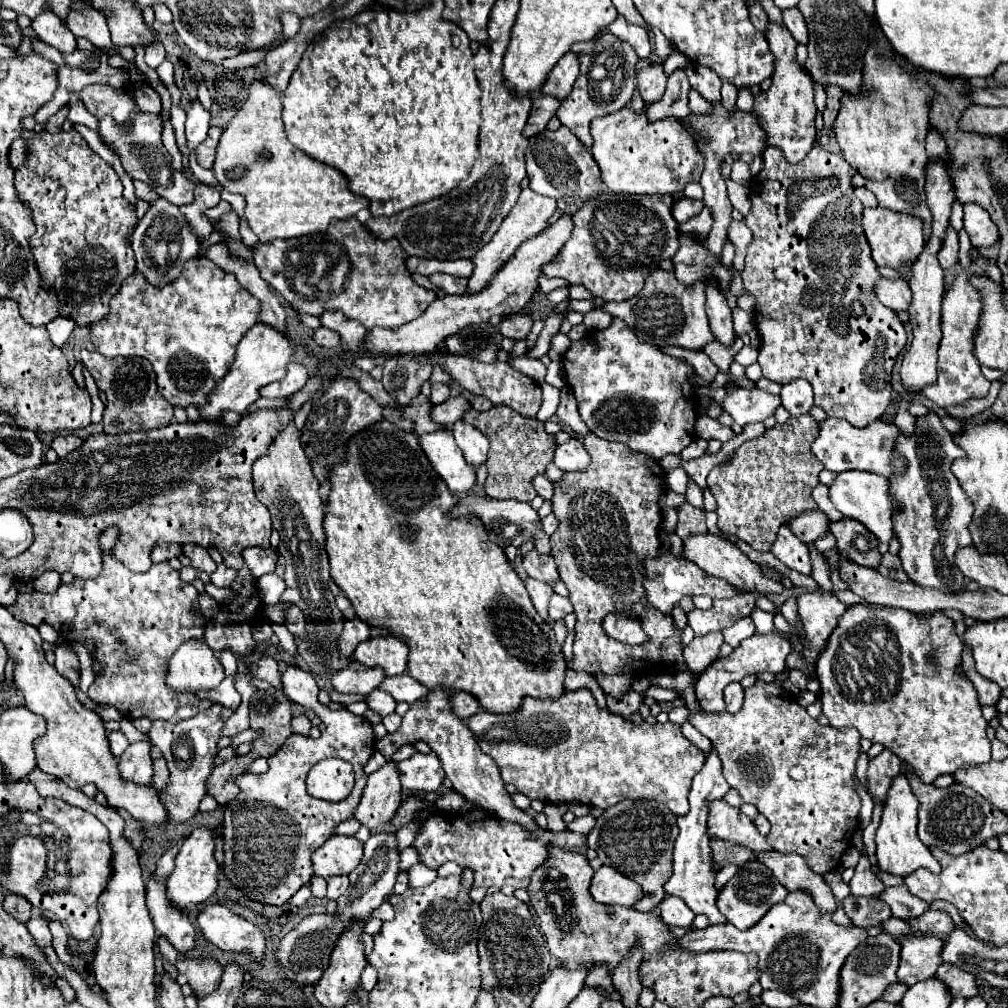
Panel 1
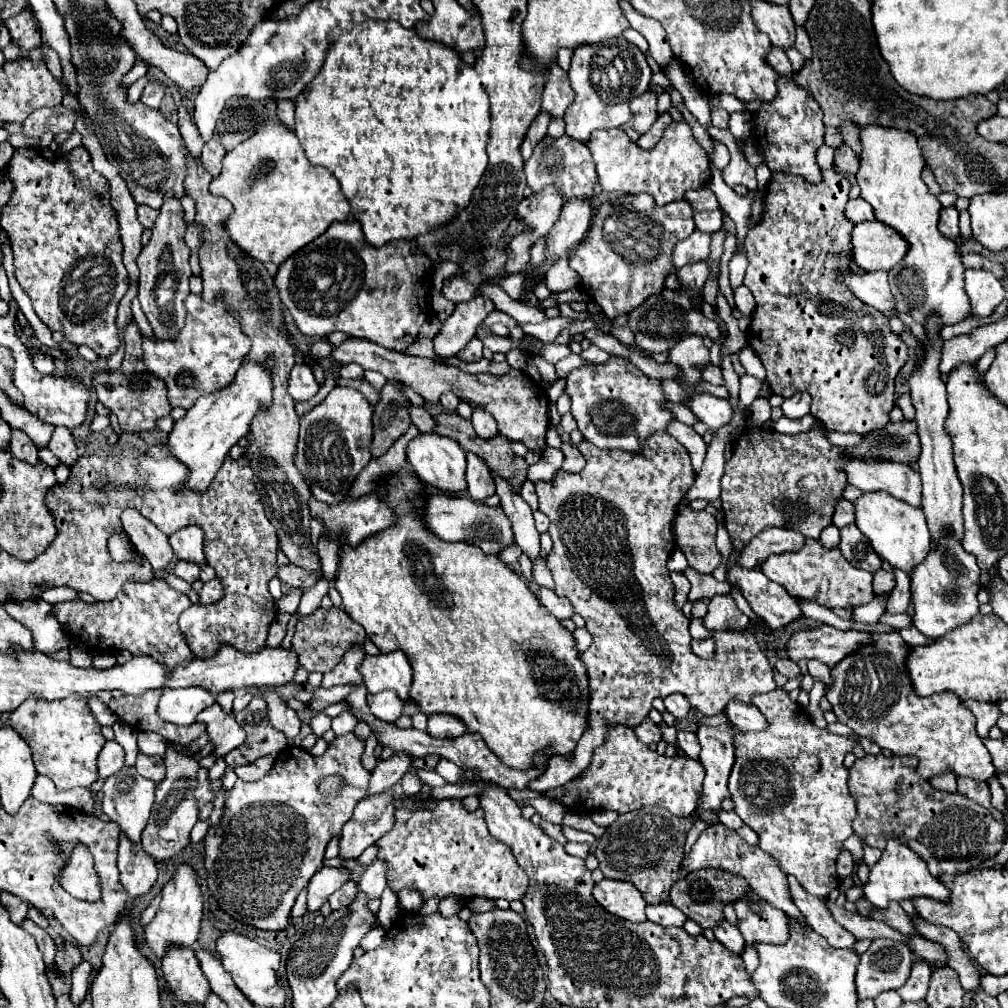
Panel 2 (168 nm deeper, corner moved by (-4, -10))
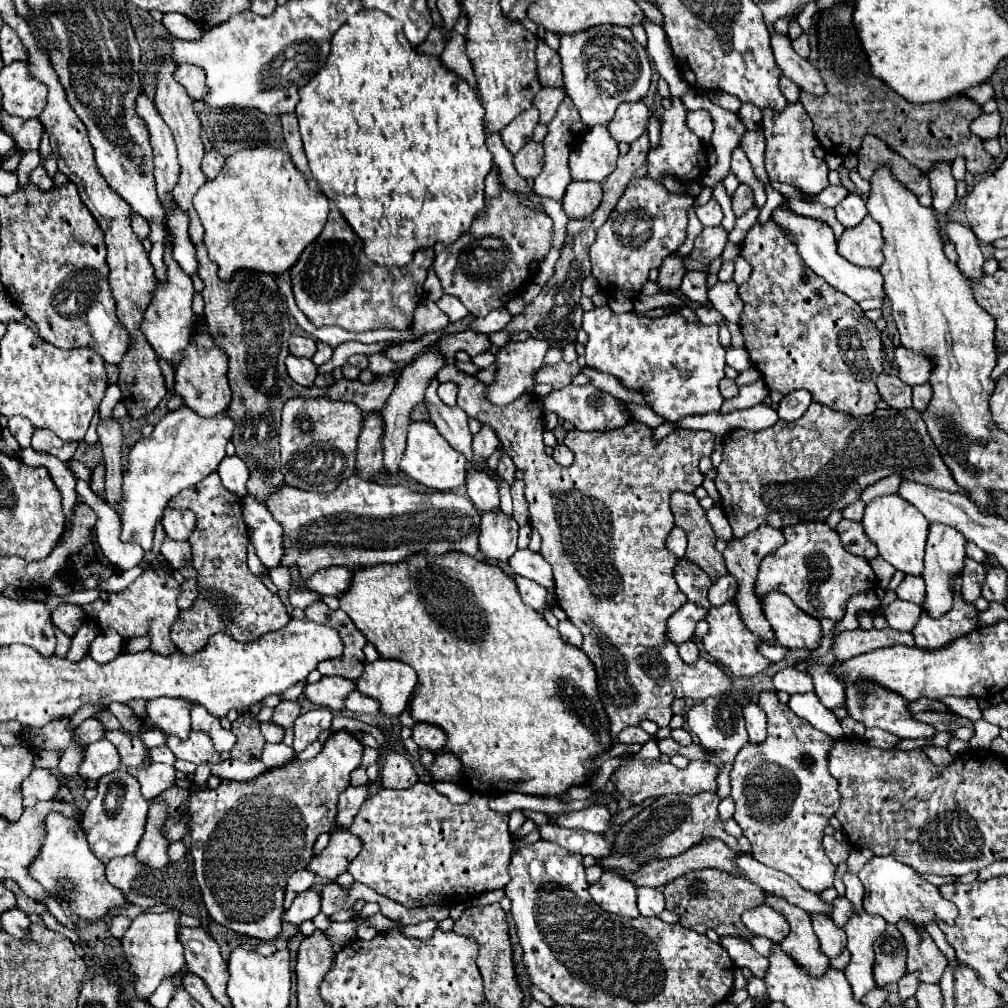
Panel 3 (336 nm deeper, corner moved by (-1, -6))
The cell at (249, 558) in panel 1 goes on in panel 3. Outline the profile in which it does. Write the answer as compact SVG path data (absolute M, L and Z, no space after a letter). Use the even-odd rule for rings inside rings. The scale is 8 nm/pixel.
M340 566L322 568L316 574L308 576L306 588L318 592L320 596L324 596L324 594L340 596L340 592L344 592L348 588L350 578L352 578L352 572L348 568L340 568Z

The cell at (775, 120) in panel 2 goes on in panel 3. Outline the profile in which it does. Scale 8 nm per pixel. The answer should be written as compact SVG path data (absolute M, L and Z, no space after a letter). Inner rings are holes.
M788 102L784 110L762 110L762 130L766 136L766 172L770 182L786 182L806 194L818 194L828 186L828 166L814 154L818 146L812 120L798 102Z

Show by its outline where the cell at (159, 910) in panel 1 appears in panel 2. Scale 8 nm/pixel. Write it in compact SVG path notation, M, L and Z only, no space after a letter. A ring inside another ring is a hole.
M171 948L163 956L163 978L167 990L183 1004L205 1004L211 988L203 976L193 950Z

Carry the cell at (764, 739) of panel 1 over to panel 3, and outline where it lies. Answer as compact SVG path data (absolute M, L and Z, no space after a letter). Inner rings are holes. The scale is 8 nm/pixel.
M760 692L758 706L768 716L768 738L760 744L744 744L738 752L736 762L730 772L732 800L736 802L734 820L744 830L744 836L752 844L752 856L766 866L772 866L790 878L794 878L802 888L820 894L834 884L836 866L828 860L822 848L824 828L830 818L840 808L838 780L828 772L828 754L832 750L832 738L816 728L812 728L804 718L796 716L788 704L778 700L776 692Z

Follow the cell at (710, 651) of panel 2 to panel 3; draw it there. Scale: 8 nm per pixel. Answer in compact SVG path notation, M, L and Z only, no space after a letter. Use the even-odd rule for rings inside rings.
M684 642L684 644L680 644L680 658L684 660L684 662L688 662L688 664L692 664L692 662L696 662L698 658L700 658L700 648L694 644L694 642Z

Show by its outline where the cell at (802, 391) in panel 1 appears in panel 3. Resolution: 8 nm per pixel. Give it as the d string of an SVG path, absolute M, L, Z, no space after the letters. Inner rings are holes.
M796 390L792 394L786 394L778 404L778 416L786 422L792 422L808 410L810 402L812 402L812 396L808 390Z

